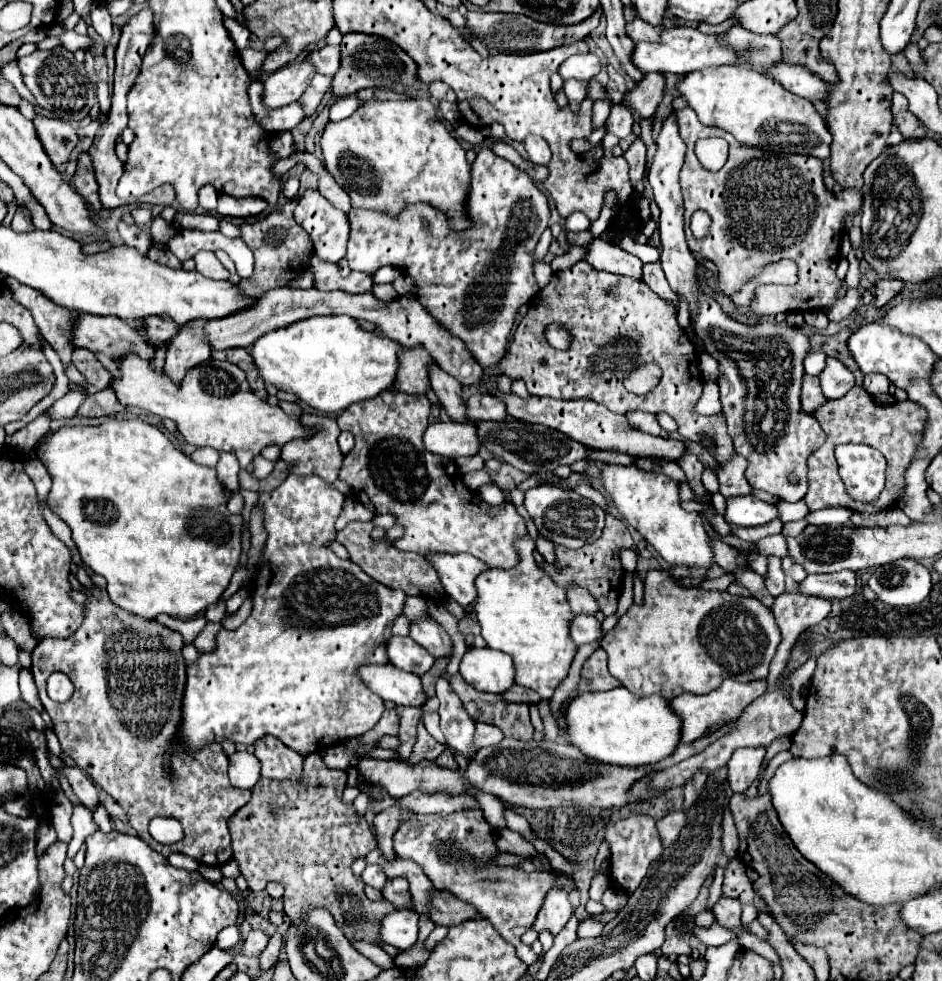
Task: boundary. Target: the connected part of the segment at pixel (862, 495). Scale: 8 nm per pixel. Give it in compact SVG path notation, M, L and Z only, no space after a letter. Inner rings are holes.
M838 445L836 459L840 479L854 501L872 503L884 491L886 459L870 445Z

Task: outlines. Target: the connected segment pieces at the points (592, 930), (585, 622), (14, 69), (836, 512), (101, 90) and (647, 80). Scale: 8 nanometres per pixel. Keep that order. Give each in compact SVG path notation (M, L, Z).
M586 919L586 921L580 923L578 937L598 937L598 935L602 935L602 925L596 925L590 919Z
M572 615L570 637L576 645L590 643L600 637L600 623L590 615Z
M16 61L4 65L1 68L1 74L6 80L14 85L22 98L26 99L32 106L36 105L33 95L24 85L22 75Z
M830 507L830 509L822 509L822 511L814 511L806 515L806 521L810 525L844 525L848 523L848 519L852 517L852 511L842 509L842 507Z
M98 81L98 105L100 105L100 113L102 117L108 117L108 111L110 111L110 89L108 89L108 83L106 81Z
M646 73L644 79L638 81L636 87L624 95L622 105L636 111L642 119L647 117L650 124L653 125L654 111L656 111L660 99L662 99L664 83L666 83L666 79L664 79L662 73Z

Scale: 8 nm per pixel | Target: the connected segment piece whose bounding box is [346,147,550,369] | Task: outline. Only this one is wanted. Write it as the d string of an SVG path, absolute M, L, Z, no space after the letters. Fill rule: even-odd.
M480 149L470 177L470 191L466 195L466 215L470 219L468 229L450 229L448 217L422 201L406 205L402 215L378 213L370 209L350 209L348 219L352 231L346 259L350 269L362 273L376 273L384 265L400 267L402 273L414 279L416 299L422 301L422 305L426 305L426 309L430 309L438 321L442 321L442 327L448 333L462 339L472 357L476 357L476 361L488 369L504 357L518 309L538 293L538 281L534 277L534 249L542 231L548 227L550 205L544 191L532 183L526 171L494 155L492 149Z

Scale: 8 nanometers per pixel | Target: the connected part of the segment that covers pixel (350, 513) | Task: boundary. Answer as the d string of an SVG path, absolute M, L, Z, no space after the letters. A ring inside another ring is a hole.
M346 499L344 509L336 521L336 531L344 529L350 521L370 521L372 517L374 517L374 513L370 513L370 509L360 505L356 499Z

